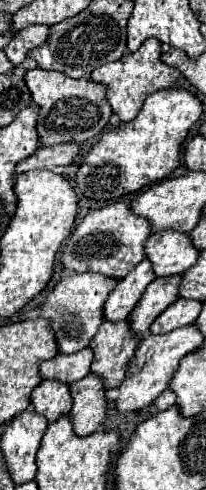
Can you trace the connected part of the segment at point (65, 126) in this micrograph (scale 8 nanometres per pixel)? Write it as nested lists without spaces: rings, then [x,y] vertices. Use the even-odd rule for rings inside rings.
[[[35,68],[25,72],[25,84],[31,92],[31,100],[35,102],[35,106],[39,106],[37,134],[43,148],[63,142],[87,142],[103,132],[109,116],[113,114],[105,98],[105,88],[87,78],[73,80],[61,72],[47,72]]]

